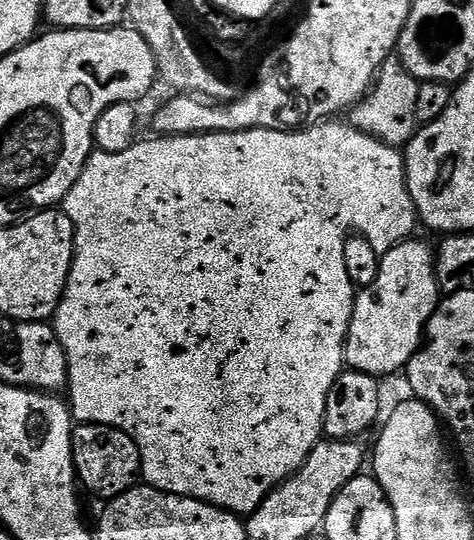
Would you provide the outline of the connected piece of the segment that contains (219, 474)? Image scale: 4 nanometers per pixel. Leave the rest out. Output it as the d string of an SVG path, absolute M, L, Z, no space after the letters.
M319 122L319 123L317 123L317 124L315 124L315 125L313 125L313 126L307 126L307 127L305 127L305 128L303 128L303 129L301 129L301 130L279 130L279 129L277 129L277 128L246 128L246 129L245 129L245 130L243 130L243 131L242 131L242 132L203 132L203 133L201 133L201 134L199 134L199 135L197 135L197 136L163 136L163 135L159 135L159 136L158 136L158 137L157 137L157 138L154 138L154 139L158 139L158 140L142 140L142 139L139 139L139 140L138 140L138 141L137 141L137 142L136 142L136 143L135 143L135 144L133 144L133 145L132 145L132 146L131 146L131 147L130 147L130 148L129 148L129 149L128 149L128 150L124 150L124 151L123 151L123 152L121 152L121 153L120 153L120 154L108 154L108 153L107 153L107 152L99 152L99 151L97 151L97 150L95 150L95 151L93 151L93 152L91 152L91 154L90 154L90 157L89 157L89 158L88 158L88 162L87 162L87 163L86 163L86 165L85 165L85 166L84 166L84 170L83 170L83 171L82 171L82 173L81 173L81 174L80 174L80 178L79 178L79 179L78 179L78 181L77 181L77 182L76 182L76 186L72 186L72 190L68 190L68 194L67 194L67 195L66 195L66 198L65 198L65 201L64 201L64 211L65 211L65 214L66 214L66 216L67 216L67 217L68 217L68 218L72 218L72 226L73 226L73 227L74 227L74 261L73 261L73 262L72 262L72 270L71 270L71 271L70 271L70 273L69 273L69 274L68 274L68 282L67 282L67 283L66 283L66 293L65 293L65 294L63 294L63 295L62 295L62 301L60 301L60 303L59 303L59 304L58 304L58 309L57 309L57 310L56 310L56 311L54 311L54 315L53 315L53 317L52 317L52 327L53 327L53 329L54 329L54 334L55 334L55 337L56 337L56 339L57 339L57 342L58 342L58 344L59 344L59 345L60 345L60 347L62 347L62 349L63 349L63 350L64 350L64 354L65 354L65 355L66 355L66 361L67 361L67 362L68 362L68 393L69 393L69 392L70 392L70 396L69 396L69 395L68 395L68 403L69 403L69 406L70 406L70 410L71 410L71 413L72 413L72 415L73 415L73 417L74 417L74 419L75 419L75 421L77 421L77 423L78 423L78 424L103 424L103 425L104 425L104 426L108 426L108 427L114 427L114 428L119 428L119 429L120 429L120 431L124 431L124 432L126 432L126 433L127 433L127 434L128 434L128 435L130 435L130 436L131 436L131 437L132 437L132 439L134 439L134 440L135 440L135 442L136 442L136 446L138 446L138 447L139 447L139 452L140 452L140 454L141 454L141 455L142 455L142 474L141 474L141 479L142 479L142 480L143 480L143 481L145 481L145 483L146 483L146 484L147 484L147 485L149 485L149 487L152 487L152 488L155 488L155 489L156 489L156 490L160 490L160 491L161 491L161 492L167 492L167 493L168 493L168 494L176 494L176 495L177 495L177 496L187 496L187 497L188 497L188 498L192 498L192 499L193 499L193 500L203 500L203 501L204 501L204 502L205 502L205 503L206 503L206 504L214 504L214 505L216 505L216 507L218 507L218 508L222 508L222 509L223 509L223 510L225 510L225 512L233 512L233 513L234 513L234 515L236 515L236 516L240 516L240 517L243 517L243 518L246 518L246 517L249 517L249 515L250 515L250 513L252 513L252 512L254 512L254 511L256 511L256 510L257 510L257 508L258 508L258 507L259 507L259 506L260 506L260 502L264 502L264 498L265 498L265 497L266 497L266 495L268 495L268 494L269 494L269 493L270 493L270 492L271 492L271 490L273 490L273 489L274 489L274 488L277 488L277 487L278 487L278 485L279 485L279 484L282 484L282 483L284 483L284 482L285 482L285 481L286 481L286 479L288 479L288 477L290 477L290 476L292 476L292 475L294 475L294 473L295 473L295 472L297 472L297 471L298 471L298 469L299 469L299 468L301 468L301 466L302 466L302 463L303 463L303 462L304 462L304 461L305 461L305 460L306 460L306 459L308 459L308 458L309 458L309 457L310 457L310 451L312 451L312 449L314 449L314 447L316 447L316 445L317 445L317 444L318 444L318 441L319 441L319 440L321 440L321 439L323 439L323 436L324 436L324 429L323 429L323 427L322 427L322 423L323 423L323 422L324 422L324 410L325 410L325 409L326 409L326 403L327 403L327 402L328 402L328 390L332 390L332 386L333 386L333 385L334 385L334 383L335 383L335 382L336 382L336 378L337 378L337 377L338 377L338 375L340 375L340 374L341 374L341 373L342 373L342 372L343 372L343 371L344 371L344 365L345 365L345 363L346 363L346 335L347 335L347 334L348 334L348 330L349 330L349 329L350 329L350 323L351 323L351 322L352 322L352 314L353 314L353 313L354 313L354 298L355 298L355 295L356 295L356 285L355 285L355 284L353 284L353 283L352 283L352 282L351 282L351 281L350 281L350 279L349 279L349 278L348 278L348 266L347 266L347 265L346 265L346 242L347 242L347 240L349 240L349 239L350 239L350 237L351 237L351 235L352 235L352 234L354 234L354 233L358 233L358 234L374 234L374 233L370 233L370 232L378 232L378 231L380 231L380 230L381 230L381 228L382 228L382 227L384 227L384 226L385 226L385 224L386 224L386 212L385 212L385 210L384 210L384 209L382 209L382 208L381 208L381 204L382 204L382 200L381 200L381 198L380 198L380 197L378 197L378 191L380 191L380 190L381 190L381 188L398 188L398 232L399 232L399 234L400 234L400 235L399 235L399 237L402 237L402 238L410 238L410 237L413 237L413 236L414 236L414 235L415 235L415 232L414 232L414 224L415 224L415 225L417 225L417 224L418 224L418 223L419 223L419 219L418 219L418 213L417 213L417 212L415 212L415 211L414 211L414 203L413 203L413 202L412 202L412 198L411 198L411 197L410 197L410 191L409 191L409 190L408 190L408 186L407 186L407 185L406 185L406 161L405 161L405 159L404 159L404 156L403 156L403 153L402 153L402 152L401 152L401 151L399 151L399 149L398 149L398 148L397 148L397 147L394 147L394 146L392 146L392 145L390 145L390 144L386 144L386 143L385 143L385 142L384 142L384 141L382 141L382 140L378 140L378 139L377 139L377 138L376 138L376 137L374 137L374 136L370 136L370 135L369 135L369 134L368 134L368 133L364 133L364 132L361 132L361 131L360 131L360 130L359 130L359 129L356 129L356 128L354 128L354 127L353 127L353 125L351 125L351 124L350 124L350 123L349 123L349 122L343 122L343 124L334 124L334 123L338 123L338 122Z

